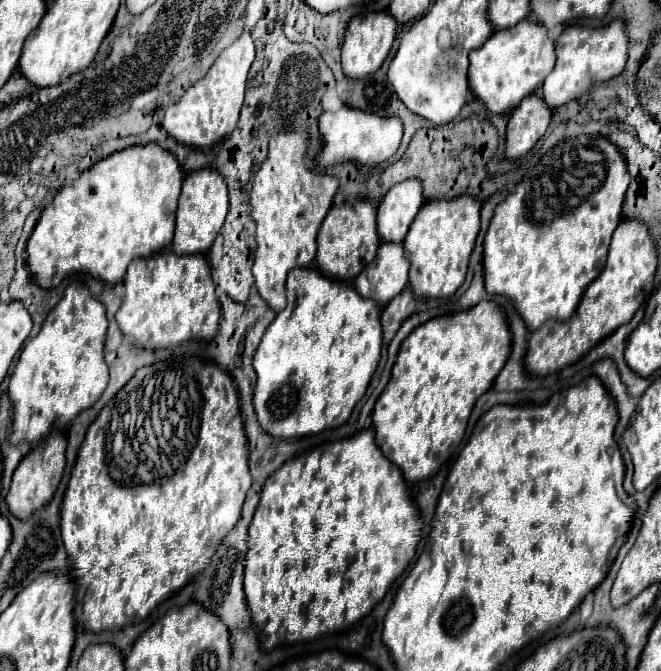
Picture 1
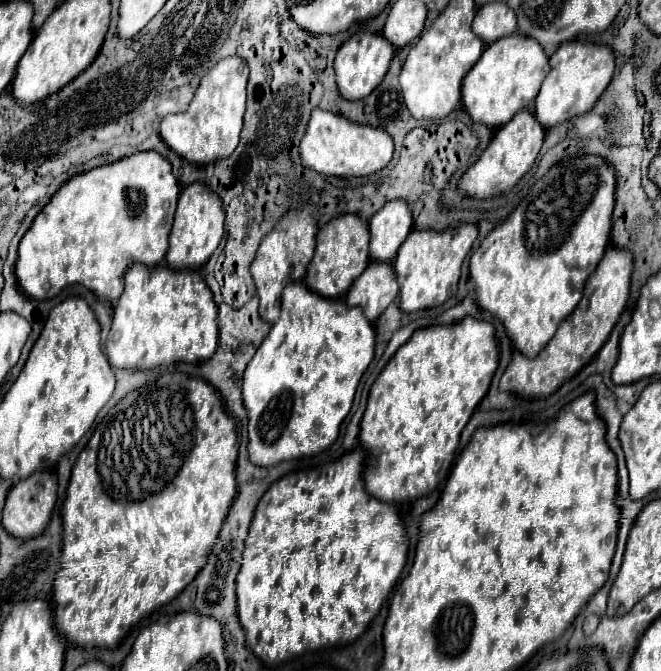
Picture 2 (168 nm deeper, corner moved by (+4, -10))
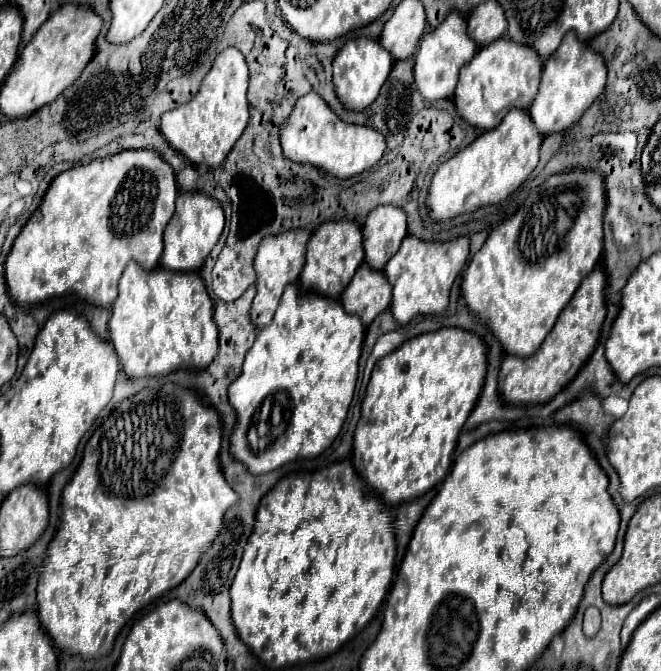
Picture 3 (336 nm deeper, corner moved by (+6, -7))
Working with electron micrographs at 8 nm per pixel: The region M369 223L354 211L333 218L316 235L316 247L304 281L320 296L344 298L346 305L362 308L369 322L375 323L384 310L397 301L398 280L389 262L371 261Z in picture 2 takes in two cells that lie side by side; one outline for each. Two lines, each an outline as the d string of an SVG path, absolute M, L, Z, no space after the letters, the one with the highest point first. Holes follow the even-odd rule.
M354 211L333 218L316 235L316 247L313 258L308 265L304 281L307 286L320 296L344 298L351 284L362 275L371 262L369 256L370 232L369 223L360 219Z
M371 261L345 294L346 305L362 308L369 322L375 323L384 310L397 301L398 280L389 262Z

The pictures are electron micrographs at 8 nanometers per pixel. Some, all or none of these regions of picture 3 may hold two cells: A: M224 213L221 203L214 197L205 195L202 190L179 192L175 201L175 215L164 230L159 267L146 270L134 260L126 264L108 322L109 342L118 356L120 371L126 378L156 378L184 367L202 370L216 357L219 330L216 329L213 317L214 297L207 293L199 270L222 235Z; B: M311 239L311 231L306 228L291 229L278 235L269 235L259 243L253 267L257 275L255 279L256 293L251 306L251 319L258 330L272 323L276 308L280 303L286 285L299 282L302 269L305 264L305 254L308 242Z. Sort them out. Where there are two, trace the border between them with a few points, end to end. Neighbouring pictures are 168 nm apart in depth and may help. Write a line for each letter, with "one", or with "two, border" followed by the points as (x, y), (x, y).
A: two, border (160, 265), (173, 271), (194, 270), (198, 272)
B: one

